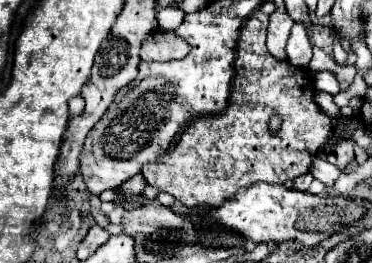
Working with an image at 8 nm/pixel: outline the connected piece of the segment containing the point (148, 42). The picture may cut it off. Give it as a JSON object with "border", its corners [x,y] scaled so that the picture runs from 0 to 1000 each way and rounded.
{"border":[[[419,110],[409,133],[392,133],[376,224],[382,232],[457,232],[457,224],[495,224],[505,209],[511,179],[495,148],[478,148],[462,118]]]}

